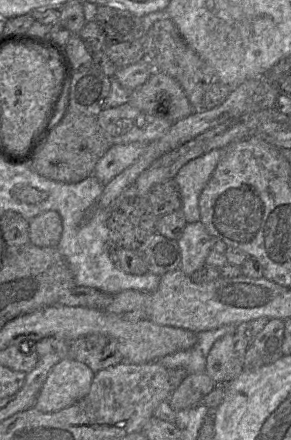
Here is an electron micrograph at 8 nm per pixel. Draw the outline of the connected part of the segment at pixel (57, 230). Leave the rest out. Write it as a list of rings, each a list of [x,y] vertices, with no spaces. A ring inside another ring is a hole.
[[[45,211],[29,220],[29,243],[39,247],[57,247],[62,231],[59,213]]]

